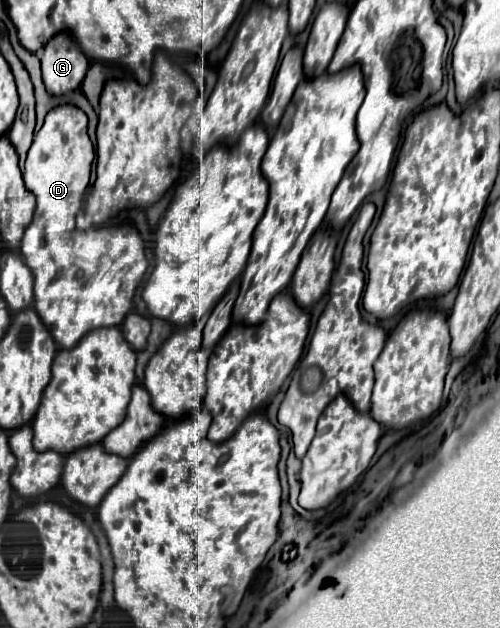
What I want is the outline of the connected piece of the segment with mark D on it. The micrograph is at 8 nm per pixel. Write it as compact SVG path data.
M74 105L54 107L46 115L42 129L34 135L24 165L24 183L26 189L36 197L36 209L30 225L22 235L20 253L26 265L34 273L34 309L38 311L44 325L50 329L54 341L62 349L74 347L92 329L120 325L124 317L130 313L134 291L148 269L144 241L134 225L126 225L126 223L108 225L108 227L96 227L88 231L76 229L76 213L82 207L84 193L90 183L90 167L94 161L94 147L88 139L86 129L88 129L88 119L82 109Z

